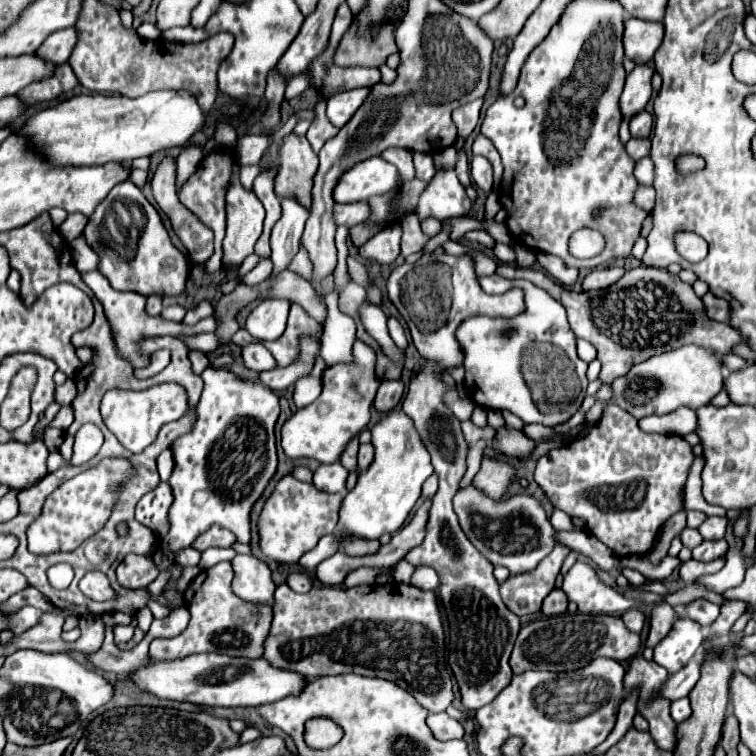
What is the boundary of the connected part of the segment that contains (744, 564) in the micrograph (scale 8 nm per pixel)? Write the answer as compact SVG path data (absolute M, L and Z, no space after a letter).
M730 549L730 553L726 555L726 565L720 573L716 575L708 575L702 577L700 583L704 583L706 587L710 587L716 593L724 593L730 587L736 587L744 581L744 573L748 569L748 561L742 557L742 549Z

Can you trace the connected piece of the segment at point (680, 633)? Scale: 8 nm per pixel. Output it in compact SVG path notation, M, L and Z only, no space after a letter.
M678 617L668 637L656 645L654 661L670 671L670 675L674 675L676 671L680 671L680 667L684 667L684 663L692 659L702 641L704 637L700 625L696 621Z

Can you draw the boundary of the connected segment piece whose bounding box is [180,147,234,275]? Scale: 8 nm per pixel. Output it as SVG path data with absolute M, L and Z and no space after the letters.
M222 149L216 151L216 155L208 155L202 159L198 171L186 181L186 185L180 191L180 201L206 225L214 231L214 253L212 257L204 263L204 273L214 273L220 269L222 265L222 239L224 239L224 231L226 231L226 213L224 213L224 195L226 195L226 187L232 175L232 165L234 165L234 151L230 149Z

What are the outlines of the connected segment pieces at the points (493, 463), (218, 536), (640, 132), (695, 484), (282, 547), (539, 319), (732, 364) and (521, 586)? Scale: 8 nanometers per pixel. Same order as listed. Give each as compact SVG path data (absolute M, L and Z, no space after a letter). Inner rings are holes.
M484 459L472 483L492 499L500 499L504 497L512 475L514 475L514 467L510 463L502 459Z
M212 527L204 535L200 535L192 547L196 547L198 551L206 551L208 547L230 547L232 543L234 543L234 535L230 531L222 527Z
M640 111L630 119L632 137L648 137L652 131L652 115L648 111Z
M700 453L696 459L694 459L694 465L692 465L692 471L688 475L688 481L686 481L686 489L684 489L684 503L686 503L686 509L698 509L702 513L706 513L708 517L710 515L718 515L718 517L724 517L726 511L722 507L712 507L704 501L702 497L702 481L700 481L700 473L706 465L706 459L704 455Z
M284 475L276 483L272 495L266 499L258 517L260 551L282 565L298 563L298 559L306 551L316 547L316 543L324 535L330 535L336 531L342 497L344 497L342 493L324 493L324 491L318 491L312 483L298 481L292 475Z
M498 275L490 277L480 277L480 287L488 295L504 295L512 287L520 287L524 291L524 303L526 311L522 311L516 317L488 317L488 315L476 315L472 319L464 319L460 323L460 329L456 329L456 339L464 351L464 389L466 395L476 403L486 409L508 409L516 417L520 417L526 425L528 423L540 423L540 425L560 425L566 419L570 419L582 405L586 397L586 367L578 355L576 355L576 337L566 321L566 311L564 305L558 303L552 295L548 295L544 289L532 285L530 281L524 279L502 279ZM512 329L512 335L504 339L502 331Z
M726 355L724 357L724 369L730 373L730 371L738 371L738 369L744 369L744 367L748 367L748 361L746 359L742 359L742 357L738 357L738 355Z
M558 545L534 571L510 575L500 585L500 595L506 607L520 617L540 611L544 597L554 589L556 577L568 551L568 547Z

